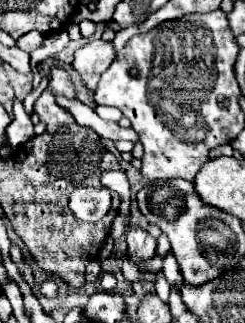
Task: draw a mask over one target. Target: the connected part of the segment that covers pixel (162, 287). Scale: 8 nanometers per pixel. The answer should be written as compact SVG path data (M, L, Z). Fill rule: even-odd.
M160 270L160 272L156 272L156 282L154 282L154 286L156 286L156 294L158 294L164 302L168 302L170 284L168 284L168 280L166 280L166 276L164 276L164 272L162 272L162 270Z

